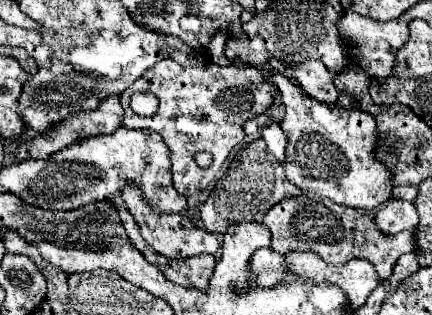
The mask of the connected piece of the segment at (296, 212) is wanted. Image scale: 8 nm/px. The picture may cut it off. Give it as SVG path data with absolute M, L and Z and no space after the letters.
M302 193L276 203L268 209L262 223L272 231L272 249L278 253L288 253L290 249L314 251L330 265L342 265L354 257L362 257L374 263L380 279L388 279L392 275L394 263L400 255L416 249L416 245L412 245L412 231L386 237L386 233L376 229L376 221L372 221L370 215L360 213L354 207L338 205L330 199L322 199L314 193Z

